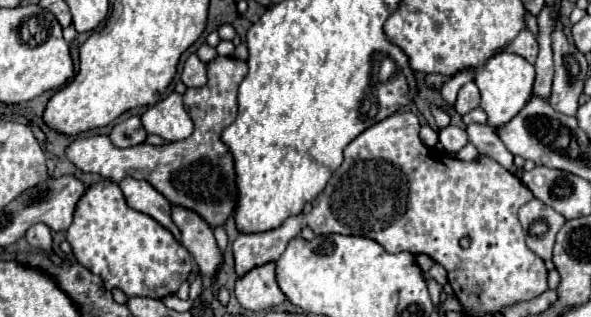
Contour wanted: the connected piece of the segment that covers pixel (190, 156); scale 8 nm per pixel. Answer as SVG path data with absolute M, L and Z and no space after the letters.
M216 56L206 64L206 70L208 70L206 86L188 88L184 92L184 108L194 122L194 132L190 138L162 146L152 146L144 142L122 150L116 148L108 136L92 136L74 140L68 146L66 156L76 166L80 166L80 170L96 172L100 176L110 178L116 184L128 176L136 180L146 180L158 192L162 192L170 204L198 212L202 220L206 220L212 228L224 226L226 220L236 210L238 186L232 152L222 142L220 134L224 132L226 126L230 126L236 120L238 112L236 92L248 72L248 64L234 56Z

